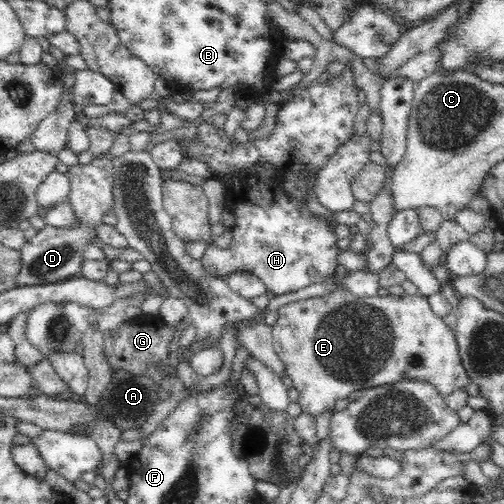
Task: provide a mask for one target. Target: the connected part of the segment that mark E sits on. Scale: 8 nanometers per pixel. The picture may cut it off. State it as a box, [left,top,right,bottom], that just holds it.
[272,287,470,417]

